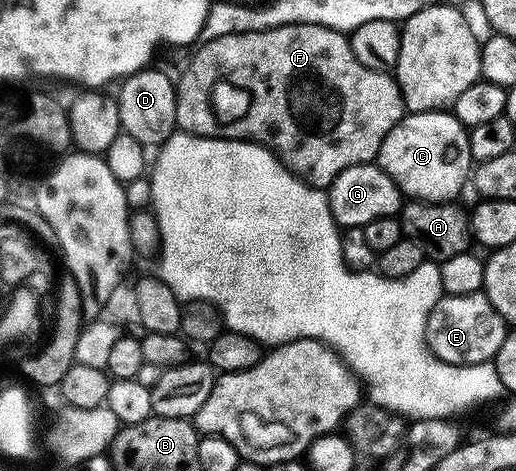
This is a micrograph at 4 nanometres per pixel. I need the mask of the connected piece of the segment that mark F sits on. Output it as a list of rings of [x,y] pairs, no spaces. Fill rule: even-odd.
[[[290,23],[284,27],[278,27],[277,29],[265,29],[264,31],[250,31],[249,33],[229,33],[225,37],[217,37],[213,41],[203,43],[200,46],[200,51],[196,53],[195,60],[188,65],[183,71],[183,76],[178,76],[177,86],[175,88],[175,96],[177,97],[177,127],[178,130],[187,131],[190,135],[204,135],[210,139],[242,139],[249,143],[258,143],[261,147],[266,147],[267,150],[275,154],[275,158],[283,164],[287,170],[304,183],[308,183],[310,187],[318,187],[320,189],[330,188],[331,182],[345,169],[349,169],[353,165],[361,165],[362,163],[375,163],[379,157],[379,150],[381,149],[381,141],[385,141],[387,134],[398,125],[405,114],[405,108],[403,105],[403,94],[399,88],[399,84],[395,82],[394,78],[386,71],[378,71],[377,69],[369,69],[365,65],[361,65],[361,61],[357,61],[357,57],[353,57],[353,49],[351,48],[350,38],[344,32],[334,31],[328,27],[322,27],[319,23]]]

